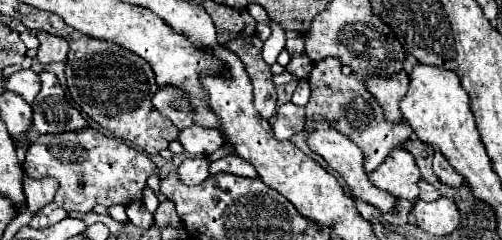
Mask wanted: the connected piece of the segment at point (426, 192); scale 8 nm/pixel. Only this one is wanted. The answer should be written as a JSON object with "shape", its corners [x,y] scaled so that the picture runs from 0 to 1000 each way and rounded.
{"shape":[[[835,754],[831,771],[835,771],[835,829],[839,838],[871,838],[878,821],[878,804],[863,771],[855,771],[851,754]]]}

